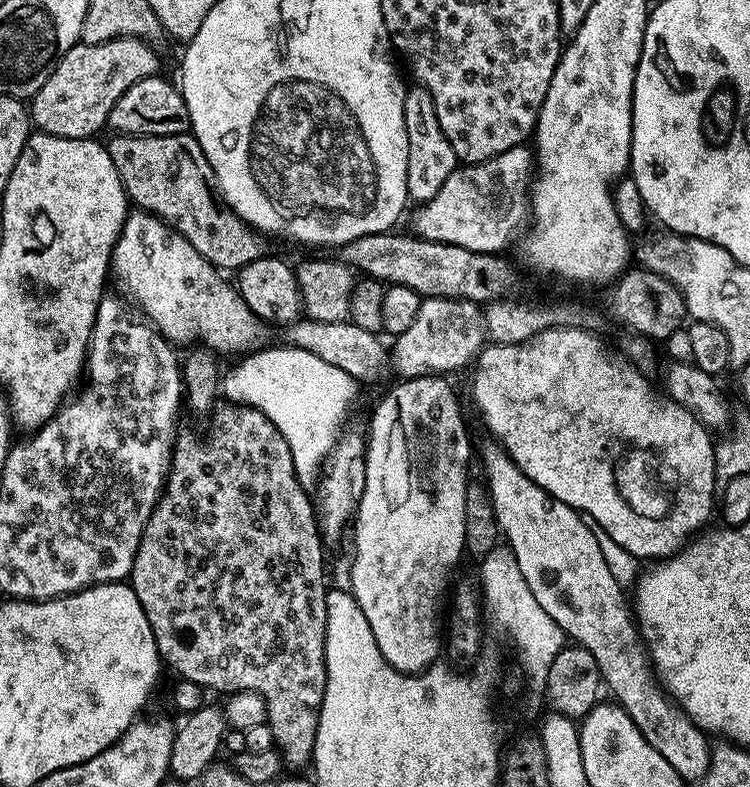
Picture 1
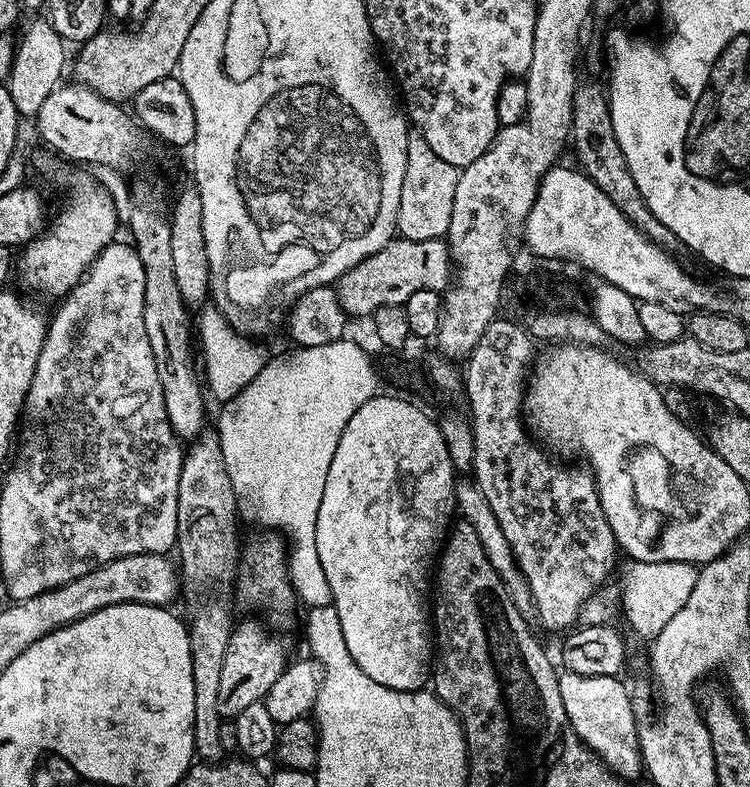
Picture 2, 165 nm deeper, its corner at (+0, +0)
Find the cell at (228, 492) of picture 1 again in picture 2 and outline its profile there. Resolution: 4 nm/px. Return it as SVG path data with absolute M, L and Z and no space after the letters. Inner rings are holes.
M260 530L257 533L257 536L243 541L236 570L234 600L239 607L241 604L252 611L249 613L259 614L269 625L272 623L273 629L288 628L292 624L292 611L298 608L296 592L292 589L292 580L288 576L289 549L285 537L279 531Z

